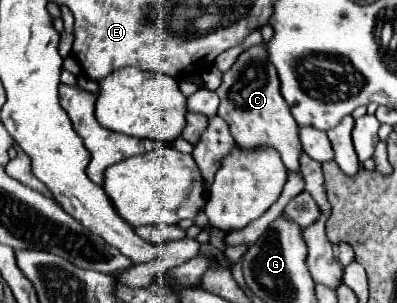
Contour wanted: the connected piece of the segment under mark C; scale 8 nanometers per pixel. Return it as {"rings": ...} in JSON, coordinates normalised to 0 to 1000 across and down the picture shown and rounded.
{"rings":[[[668,149],[632,155],[597,195],[597,208],[562,248],[562,281],[547,294],[547,314],[557,327],[547,380],[577,406],[592,472],[607,492],[688,485],[703,498],[728,571],[758,564],[753,518],[763,492],[753,472],[753,419],[703,300],[703,254],[693,221],[673,201]]]}

